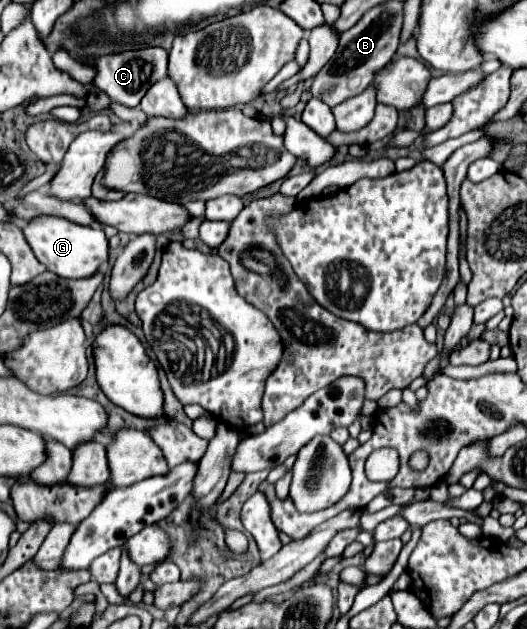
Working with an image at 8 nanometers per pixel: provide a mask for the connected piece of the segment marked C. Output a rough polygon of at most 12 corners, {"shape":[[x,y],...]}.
{"shape":[[160,47],[96,59],[94,85],[136,107],[168,75]]}

